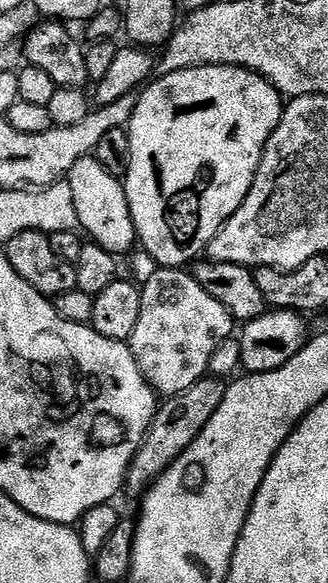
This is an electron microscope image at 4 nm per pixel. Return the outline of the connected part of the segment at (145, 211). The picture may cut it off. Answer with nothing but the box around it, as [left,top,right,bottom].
[123,64,285,269]

